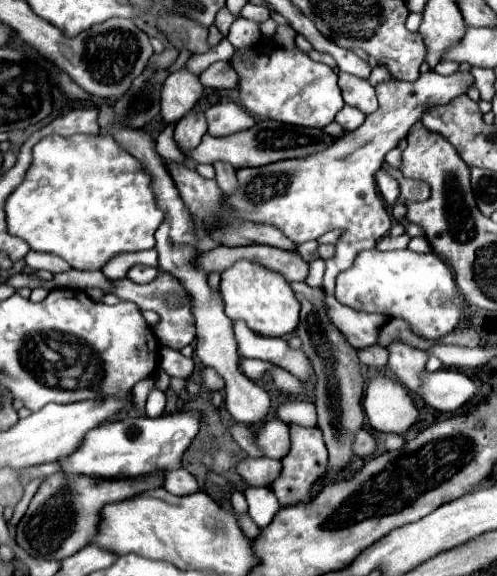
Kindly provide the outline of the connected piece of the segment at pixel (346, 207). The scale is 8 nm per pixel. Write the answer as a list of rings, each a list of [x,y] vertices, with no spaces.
[[[435,71],[421,73],[419,79],[411,81],[387,81],[375,87],[377,99],[379,99],[379,109],[371,115],[367,115],[365,123],[357,127],[355,131],[345,131],[343,137],[337,137],[329,147],[323,151],[317,151],[309,157],[301,159],[285,159],[277,163],[269,163],[263,167],[255,169],[239,169],[237,179],[239,179],[239,191],[227,199],[227,209],[231,215],[247,221],[261,221],[261,223],[271,223],[277,229],[281,229],[293,243],[305,243],[311,239],[321,237],[327,231],[339,229],[341,241],[337,241],[337,253],[343,255],[343,271],[351,267],[355,255],[363,249],[373,249],[377,241],[387,235],[391,227],[391,217],[387,209],[383,207],[383,201],[377,193],[375,185],[375,171],[383,165],[387,151],[399,145],[401,139],[405,139],[409,127],[417,121],[421,121],[421,115],[437,105],[445,105],[457,95],[463,95],[465,89],[471,85],[473,77],[463,75],[463,73],[453,73],[453,75],[437,75]]]

